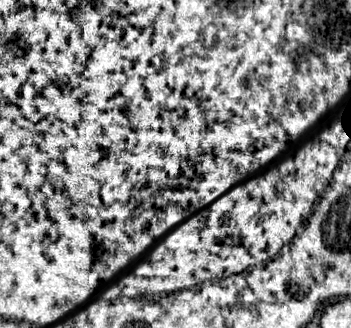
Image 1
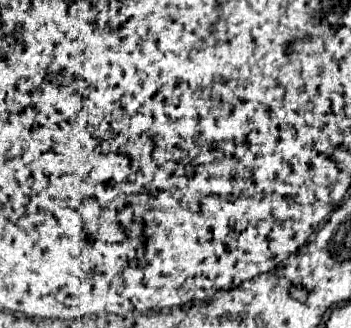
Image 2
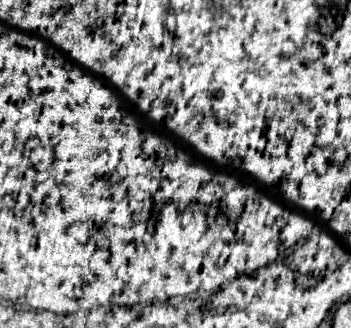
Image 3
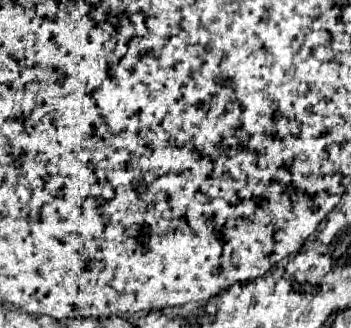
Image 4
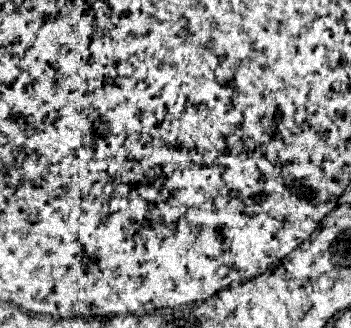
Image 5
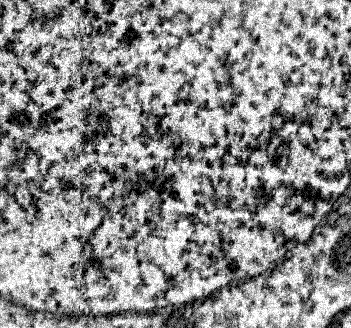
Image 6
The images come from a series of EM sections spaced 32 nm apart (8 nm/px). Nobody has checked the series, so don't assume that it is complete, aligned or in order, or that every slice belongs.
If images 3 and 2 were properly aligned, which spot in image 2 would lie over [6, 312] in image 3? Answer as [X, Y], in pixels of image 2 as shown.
[3, 317]

